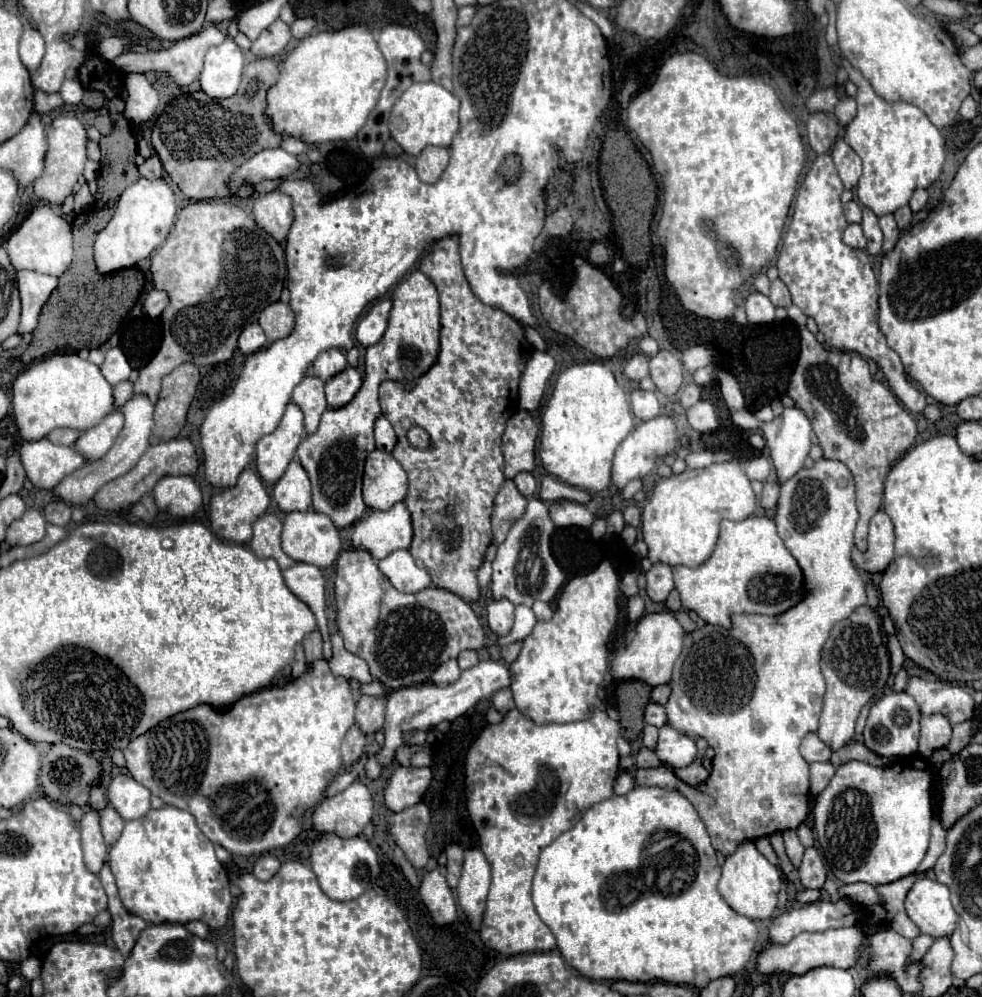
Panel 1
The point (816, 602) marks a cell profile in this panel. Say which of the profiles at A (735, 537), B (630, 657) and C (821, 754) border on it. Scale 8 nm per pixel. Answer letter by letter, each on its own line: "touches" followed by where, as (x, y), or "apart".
A: touches (769, 614)
B: touches (678, 656)
C: touches (799, 748)

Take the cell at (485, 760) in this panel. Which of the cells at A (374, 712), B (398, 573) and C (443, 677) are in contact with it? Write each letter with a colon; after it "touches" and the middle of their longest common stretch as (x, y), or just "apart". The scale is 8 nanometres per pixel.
A: apart
B: apart
C: apart

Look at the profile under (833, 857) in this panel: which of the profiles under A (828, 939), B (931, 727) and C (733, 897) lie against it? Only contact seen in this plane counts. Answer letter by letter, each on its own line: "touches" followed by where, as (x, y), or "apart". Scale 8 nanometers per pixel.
A: apart
B: touches (922, 757)
C: apart

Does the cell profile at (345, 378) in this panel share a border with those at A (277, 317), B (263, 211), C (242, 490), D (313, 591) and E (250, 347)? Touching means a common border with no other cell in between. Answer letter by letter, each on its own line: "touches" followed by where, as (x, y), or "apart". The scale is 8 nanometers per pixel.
A: apart
B: apart
C: apart
D: apart
E: apart

